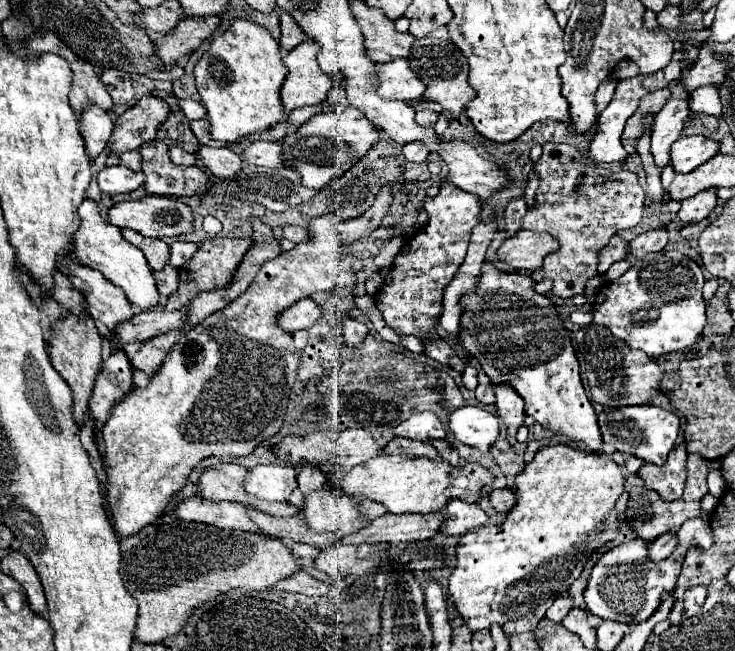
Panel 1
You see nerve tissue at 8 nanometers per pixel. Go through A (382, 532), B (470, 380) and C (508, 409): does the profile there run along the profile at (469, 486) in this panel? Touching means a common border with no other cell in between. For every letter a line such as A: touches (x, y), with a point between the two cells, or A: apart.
A: touches (414, 513)
B: apart
C: apart

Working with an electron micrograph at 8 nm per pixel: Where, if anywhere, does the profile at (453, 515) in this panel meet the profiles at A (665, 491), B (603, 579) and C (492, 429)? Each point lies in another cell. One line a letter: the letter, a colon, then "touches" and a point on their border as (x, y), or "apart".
A: apart
B: apart
C: apart

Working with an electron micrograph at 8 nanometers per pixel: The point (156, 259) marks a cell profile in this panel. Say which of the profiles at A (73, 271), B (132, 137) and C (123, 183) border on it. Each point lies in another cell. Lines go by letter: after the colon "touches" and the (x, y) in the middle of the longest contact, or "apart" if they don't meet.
A: apart
B: apart
C: apart

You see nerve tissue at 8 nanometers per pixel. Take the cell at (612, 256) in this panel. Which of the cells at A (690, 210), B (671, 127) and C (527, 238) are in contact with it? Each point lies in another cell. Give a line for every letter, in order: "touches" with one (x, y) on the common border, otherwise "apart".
A: apart
B: apart
C: apart

